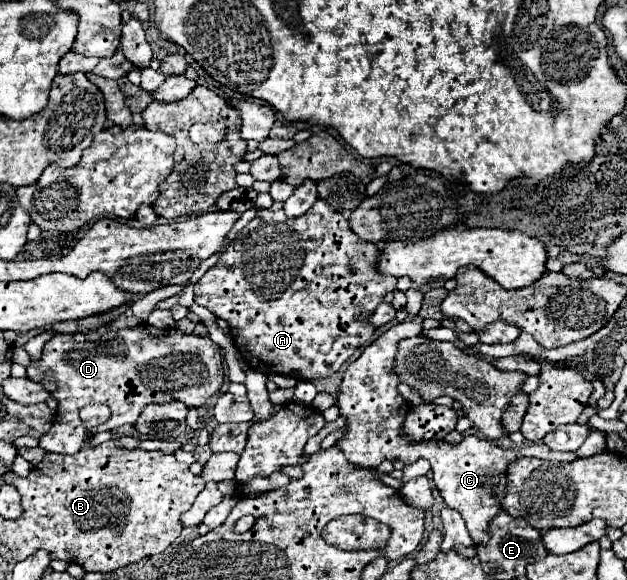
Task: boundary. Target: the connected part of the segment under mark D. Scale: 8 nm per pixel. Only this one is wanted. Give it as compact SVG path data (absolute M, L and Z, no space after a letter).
M150 324L110 330L98 342L76 342L74 336L70 334L54 334L44 344L42 358L30 364L26 372L28 380L42 384L58 400L56 420L54 426L48 430L48 434L42 436L42 448L46 452L60 452L60 454L76 454L80 450L82 440L86 438L86 428L82 426L78 412L88 404L100 402L112 410L112 416L96 428L96 432L104 432L104 430L116 430L124 424L134 424L142 408L148 404L170 404L172 400L178 400L188 408L204 406L214 394L220 392L220 386L224 382L220 346L214 344L208 336L202 338L194 334L182 334L176 328L160 330Z

